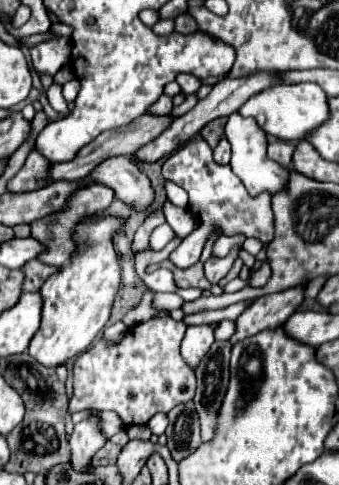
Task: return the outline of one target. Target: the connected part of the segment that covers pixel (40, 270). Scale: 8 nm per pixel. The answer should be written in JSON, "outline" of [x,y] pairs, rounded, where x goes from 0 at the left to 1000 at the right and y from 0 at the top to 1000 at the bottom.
{"outline":[[[88,536],[88,544],[77,544],[77,553],[65,553],[65,557],[77,565],[71,602],[112,602],[124,594],[124,586],[142,577],[142,569],[171,561],[165,548],[142,548],[118,536]]]}

